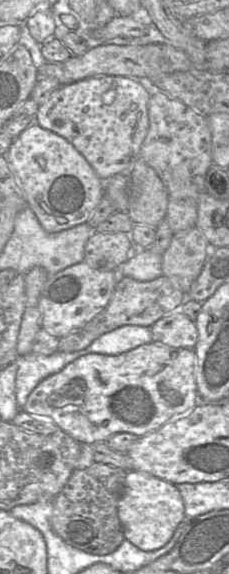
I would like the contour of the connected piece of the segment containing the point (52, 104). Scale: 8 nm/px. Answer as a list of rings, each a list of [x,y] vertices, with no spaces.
[[[94,76],[64,84],[49,100],[38,107],[34,121],[70,142],[89,162],[103,181],[119,173],[128,173],[139,157],[149,129],[148,104],[151,94],[130,77]]]

